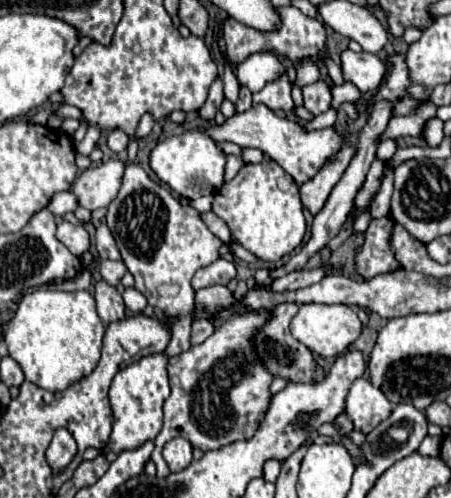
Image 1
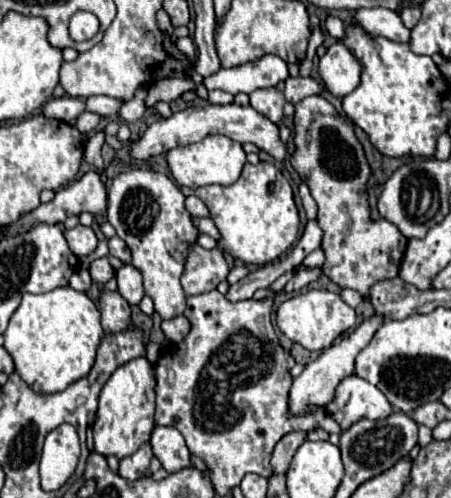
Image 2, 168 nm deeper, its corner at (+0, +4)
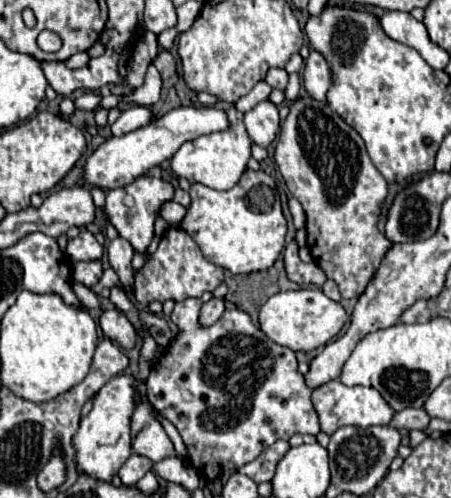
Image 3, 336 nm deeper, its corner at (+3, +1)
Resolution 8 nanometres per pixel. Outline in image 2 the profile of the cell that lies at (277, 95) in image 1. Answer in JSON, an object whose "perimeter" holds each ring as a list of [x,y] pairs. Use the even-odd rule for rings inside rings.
{"perimeter":[[[262,88],[262,90],[254,90],[250,94],[250,106],[256,112],[262,112],[262,116],[266,116],[270,122],[274,122],[278,126],[284,118],[284,114],[282,114],[284,104],[286,104],[286,98],[276,88]]]}

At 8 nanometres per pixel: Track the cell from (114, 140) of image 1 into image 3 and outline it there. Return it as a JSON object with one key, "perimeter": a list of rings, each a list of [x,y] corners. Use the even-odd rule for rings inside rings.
{"perimeter":[[[131,107],[119,115],[119,119],[111,125],[113,135],[131,133],[151,121],[151,111],[147,107]]]}

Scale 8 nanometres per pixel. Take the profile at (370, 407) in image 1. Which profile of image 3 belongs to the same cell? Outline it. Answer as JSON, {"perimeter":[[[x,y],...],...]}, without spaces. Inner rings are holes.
{"perimeter":[[[339,379],[317,387],[311,395],[315,411],[319,413],[321,431],[333,435],[343,425],[357,425],[357,427],[371,427],[371,425],[389,425],[393,419],[393,409],[387,401],[373,389],[373,387],[347,387]]]}

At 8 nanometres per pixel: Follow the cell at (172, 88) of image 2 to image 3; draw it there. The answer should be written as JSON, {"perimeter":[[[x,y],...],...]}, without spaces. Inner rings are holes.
{"perimeter":[[[271,69],[265,77],[265,81],[273,87],[273,89],[285,89],[287,87],[287,71],[285,69]]]}

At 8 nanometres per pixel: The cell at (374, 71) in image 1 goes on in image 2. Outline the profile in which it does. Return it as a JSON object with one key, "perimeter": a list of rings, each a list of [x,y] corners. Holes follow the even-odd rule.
{"perimeter":[[[332,44],[320,58],[318,72],[326,90],[332,96],[342,98],[360,84],[362,66],[346,46]]]}

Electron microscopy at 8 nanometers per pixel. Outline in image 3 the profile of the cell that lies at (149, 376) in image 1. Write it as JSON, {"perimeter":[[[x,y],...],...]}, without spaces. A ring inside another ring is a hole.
{"perimeter":[[[121,373],[111,377],[93,399],[93,409],[87,417],[81,419],[81,427],[75,435],[77,449],[77,467],[103,481],[111,481],[111,477],[119,471],[119,467],[131,455],[131,417],[135,413],[135,377]]]}

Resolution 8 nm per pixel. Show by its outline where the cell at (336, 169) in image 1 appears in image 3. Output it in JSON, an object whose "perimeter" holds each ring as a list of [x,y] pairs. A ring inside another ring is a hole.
{"perimeter":[[[295,197],[289,199],[289,211],[291,211],[291,215],[293,215],[293,223],[295,223],[295,227],[297,227],[297,229],[303,229],[307,217],[305,217],[305,211],[303,211],[301,203],[299,203]]]}

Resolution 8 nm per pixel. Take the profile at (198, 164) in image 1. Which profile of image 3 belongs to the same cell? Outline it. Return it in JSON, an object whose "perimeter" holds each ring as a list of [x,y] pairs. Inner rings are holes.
{"perimeter":[[[231,107],[229,111],[231,127],[227,131],[223,131],[221,135],[201,135],[199,139],[187,141],[171,157],[171,169],[177,177],[187,179],[189,183],[207,185],[217,191],[227,191],[239,181],[251,157],[251,139],[243,125],[243,113],[235,113],[237,111],[235,107]]]}

